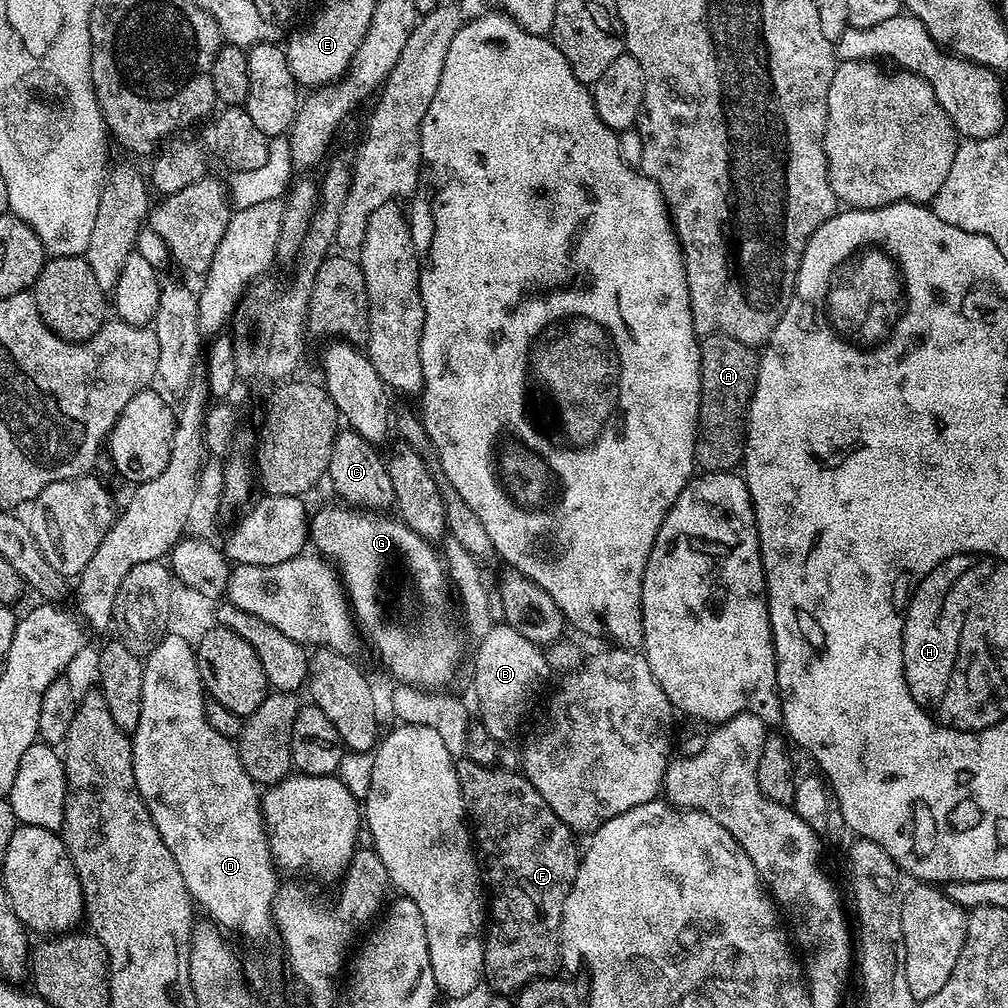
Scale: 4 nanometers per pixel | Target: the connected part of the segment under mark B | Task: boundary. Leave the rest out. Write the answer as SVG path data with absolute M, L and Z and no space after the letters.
M499 622L489 634L477 641L476 654L474 656L474 696L476 706L480 716L478 722L483 726L488 734L494 736L497 742L504 742L510 737L519 726L525 716L534 694L539 690L542 680L550 675L547 655L537 644L530 642L528 638L523 638L513 627Z

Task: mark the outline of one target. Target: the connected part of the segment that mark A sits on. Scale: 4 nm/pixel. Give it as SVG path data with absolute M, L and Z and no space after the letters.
M729 336L700 340L700 417L696 423L696 464L704 472L731 472L741 467L748 407L756 389L758 352Z

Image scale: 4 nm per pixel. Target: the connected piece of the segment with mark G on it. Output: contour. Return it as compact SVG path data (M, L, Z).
M343 502L328 504L310 516L310 544L321 557L334 565L348 598L358 632L368 639L380 664L393 676L397 685L425 690L444 690L451 682L460 655L464 652L465 633L452 617L448 601L449 573L441 553L422 539L403 520L376 510L357 510Z

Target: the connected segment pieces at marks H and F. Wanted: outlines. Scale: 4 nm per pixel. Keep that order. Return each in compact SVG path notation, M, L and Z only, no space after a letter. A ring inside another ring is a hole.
M952 556L939 564L935 574L917 586L904 614L902 630L906 686L923 712L942 728L956 729L956 559Z
M460 758L456 760L456 773L460 783L460 793L464 799L466 816L470 821L471 831L474 833L474 848L478 853L479 863L482 865L482 876L486 881L487 891L488 888L492 891L492 900L490 896L490 919L486 924L486 935L484 938L483 979L493 993L516 994L530 982L551 977L555 973L552 971L555 968L559 969L561 967L560 923L562 922L562 906L566 902L566 894L570 894L570 890L574 886L576 871L580 868L581 853L578 851L578 848L576 852L576 844L572 841L574 839L572 829L562 822L562 818L558 818L558 814L554 814L554 810L550 810L546 798L542 798L542 794L538 794L538 790L534 790L534 786L525 778L523 771L503 766L482 766L473 760Z

